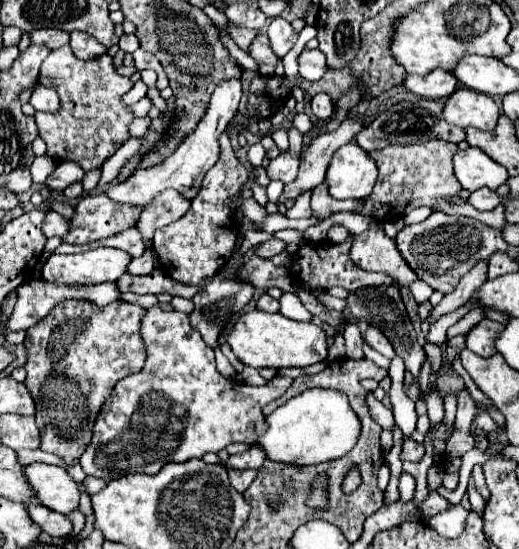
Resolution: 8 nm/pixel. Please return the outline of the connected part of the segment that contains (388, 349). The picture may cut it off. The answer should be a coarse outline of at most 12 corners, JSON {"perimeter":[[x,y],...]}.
{"perimeter":[[368,326],[364,340],[386,358],[396,356],[394,346],[376,326]]}

